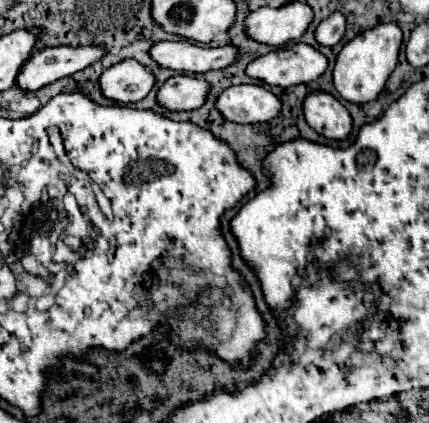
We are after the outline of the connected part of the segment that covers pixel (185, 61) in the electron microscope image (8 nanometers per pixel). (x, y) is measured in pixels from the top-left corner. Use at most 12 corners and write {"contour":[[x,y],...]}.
{"contour":[[160,41],[152,57],[168,69],[206,73],[238,59],[234,45]]}

